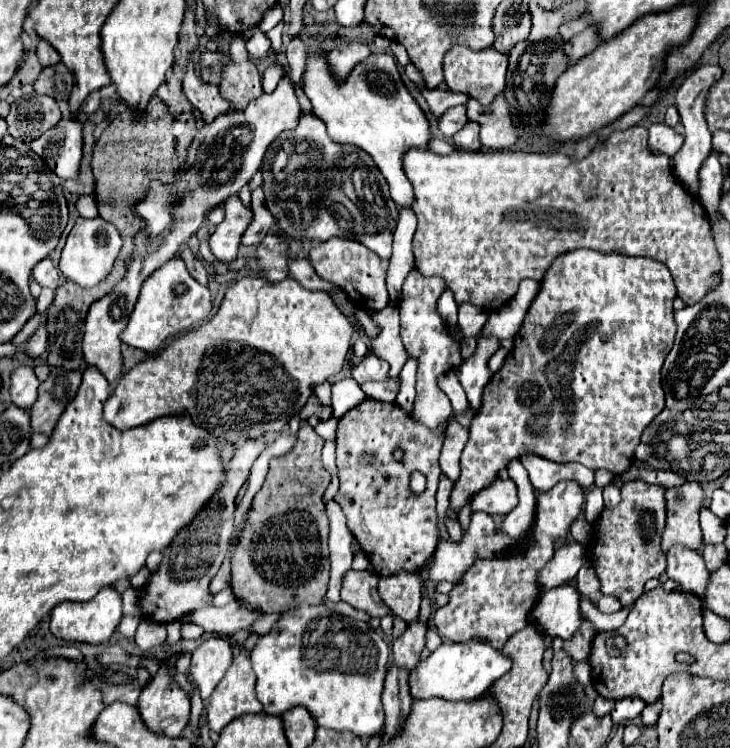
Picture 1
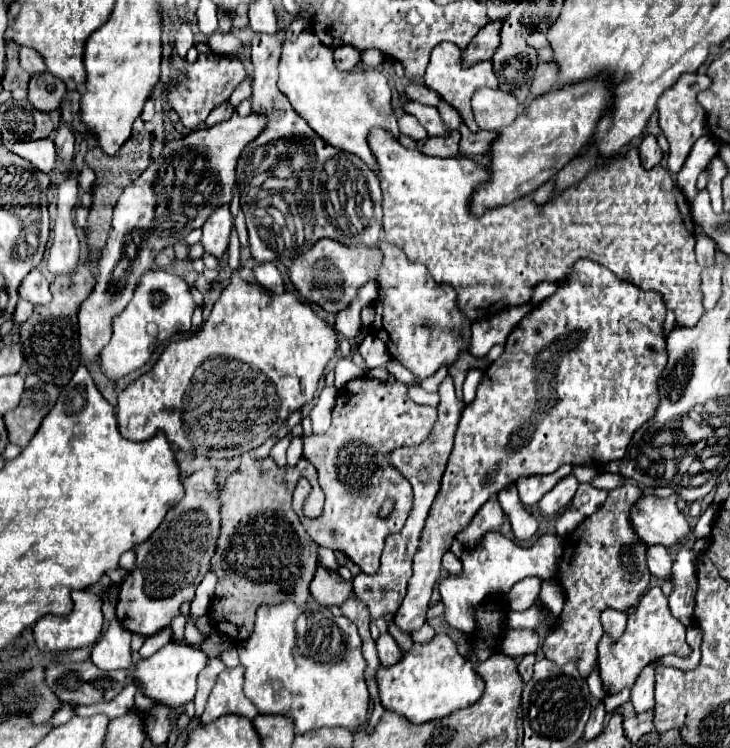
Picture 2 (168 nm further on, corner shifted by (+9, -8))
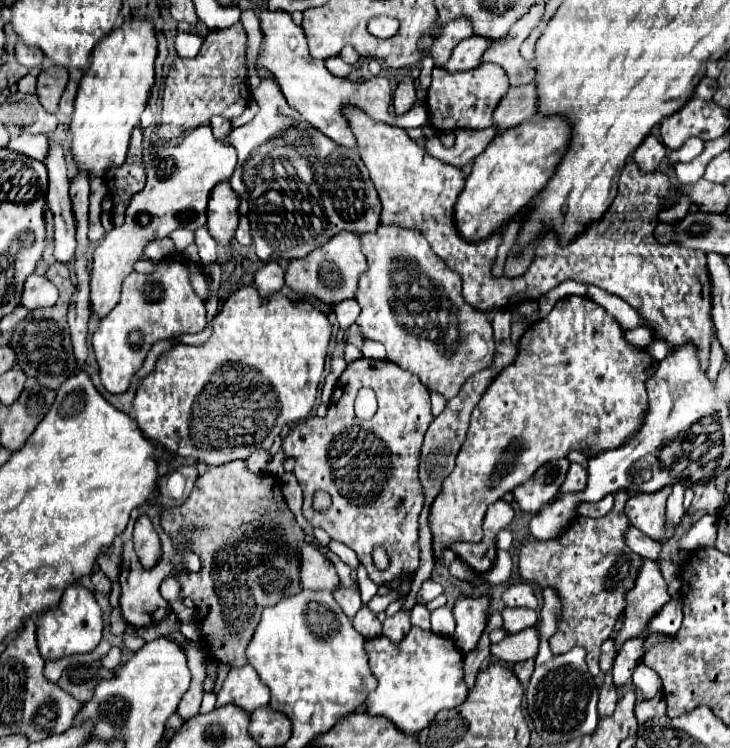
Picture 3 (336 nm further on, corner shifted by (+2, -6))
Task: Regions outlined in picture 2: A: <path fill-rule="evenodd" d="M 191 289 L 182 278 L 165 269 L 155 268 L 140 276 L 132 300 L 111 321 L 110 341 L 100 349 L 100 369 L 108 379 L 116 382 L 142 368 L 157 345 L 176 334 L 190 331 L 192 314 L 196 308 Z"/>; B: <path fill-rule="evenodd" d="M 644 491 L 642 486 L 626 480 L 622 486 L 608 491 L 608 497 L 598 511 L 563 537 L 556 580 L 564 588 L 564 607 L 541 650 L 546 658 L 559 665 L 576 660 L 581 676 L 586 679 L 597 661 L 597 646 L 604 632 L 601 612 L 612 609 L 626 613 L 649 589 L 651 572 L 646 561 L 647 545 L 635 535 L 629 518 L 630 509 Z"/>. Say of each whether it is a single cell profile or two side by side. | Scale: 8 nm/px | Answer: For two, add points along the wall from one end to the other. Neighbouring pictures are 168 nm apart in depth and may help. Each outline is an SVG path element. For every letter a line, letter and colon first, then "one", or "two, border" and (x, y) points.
A: one
B: one

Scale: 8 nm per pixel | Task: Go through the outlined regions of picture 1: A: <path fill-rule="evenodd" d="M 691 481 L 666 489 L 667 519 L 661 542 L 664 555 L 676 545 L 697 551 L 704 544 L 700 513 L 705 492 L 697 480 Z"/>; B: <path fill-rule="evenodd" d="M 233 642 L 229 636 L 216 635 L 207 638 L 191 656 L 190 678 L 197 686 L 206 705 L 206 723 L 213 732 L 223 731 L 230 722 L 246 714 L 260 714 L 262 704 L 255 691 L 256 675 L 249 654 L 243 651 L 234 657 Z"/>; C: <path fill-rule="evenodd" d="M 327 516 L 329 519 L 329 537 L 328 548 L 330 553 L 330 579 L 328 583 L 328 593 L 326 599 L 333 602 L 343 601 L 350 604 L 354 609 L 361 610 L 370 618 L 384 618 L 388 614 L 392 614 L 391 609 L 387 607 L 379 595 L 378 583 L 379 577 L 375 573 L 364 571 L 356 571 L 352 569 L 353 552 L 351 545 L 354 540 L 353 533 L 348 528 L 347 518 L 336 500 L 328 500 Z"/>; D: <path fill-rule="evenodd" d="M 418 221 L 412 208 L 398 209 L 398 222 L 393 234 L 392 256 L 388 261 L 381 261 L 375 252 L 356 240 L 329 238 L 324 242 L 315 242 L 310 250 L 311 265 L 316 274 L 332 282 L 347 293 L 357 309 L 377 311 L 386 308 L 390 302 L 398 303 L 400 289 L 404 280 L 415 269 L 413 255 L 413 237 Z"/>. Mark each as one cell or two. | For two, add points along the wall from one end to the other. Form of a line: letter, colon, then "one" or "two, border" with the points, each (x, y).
A: one
B: two, border (234, 657), (220, 680), (206, 702)
C: two, border (352, 569), (349, 569), (341, 580), (340, 600)
D: two, border (388, 261), (385, 284), (390, 301)

